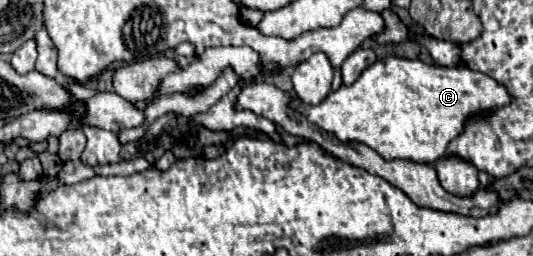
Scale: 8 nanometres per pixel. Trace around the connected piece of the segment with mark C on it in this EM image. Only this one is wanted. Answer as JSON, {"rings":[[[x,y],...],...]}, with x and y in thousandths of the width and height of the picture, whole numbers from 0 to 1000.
{"rings":[[[735,215],[687,262],[660,332],[619,355],[604,402],[582,410],[548,371],[544,418],[645,559],[683,559],[724,621],[811,637],[837,598],[844,543],[863,520],[882,449],[923,434],[953,395],[949,348],[901,277],[863,254],[799,254],[784,230],[769,238]]]}

